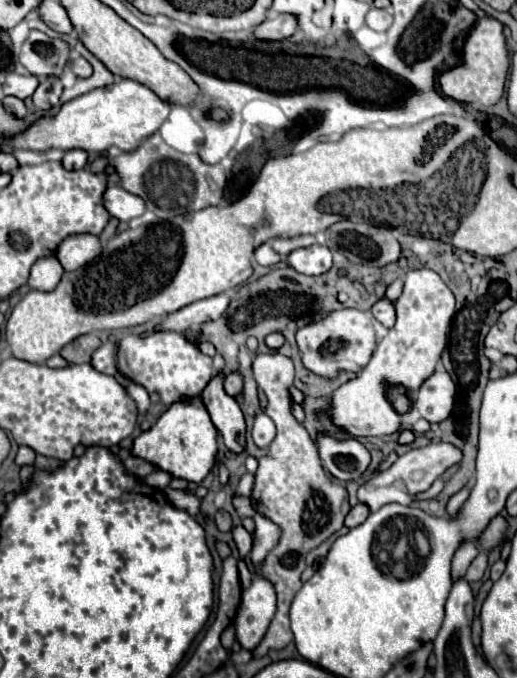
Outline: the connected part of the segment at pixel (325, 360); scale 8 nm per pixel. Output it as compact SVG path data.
M334 310L332 314L324 316L322 320L310 322L308 326L300 328L296 332L296 342L298 342L298 350L302 356L304 368L316 376L332 380L342 370L350 370L354 374L362 372L362 368L368 364L368 360L372 356L376 336L374 336L374 328L364 312Z

